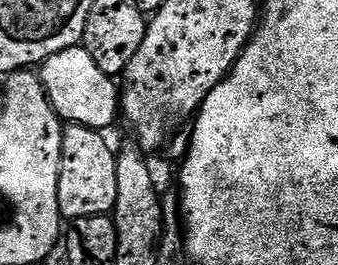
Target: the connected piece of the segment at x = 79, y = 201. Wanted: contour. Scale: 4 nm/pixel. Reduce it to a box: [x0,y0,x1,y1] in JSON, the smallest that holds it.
[59,124,119,218]

